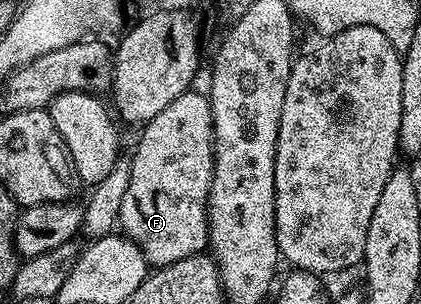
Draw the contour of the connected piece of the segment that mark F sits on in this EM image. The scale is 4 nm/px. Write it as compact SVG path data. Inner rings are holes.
M188 90L173 98L161 114L142 125L135 153L129 156L131 173L129 188L121 201L118 227L122 235L132 240L143 252L148 265L164 268L181 258L200 255L208 247L207 242L207 199L213 182L215 165L215 131L211 101L196 90Z

